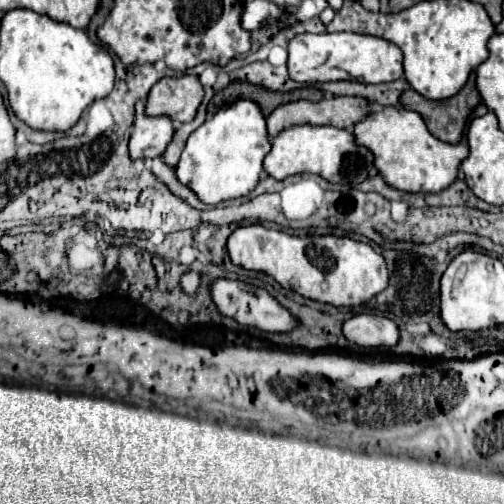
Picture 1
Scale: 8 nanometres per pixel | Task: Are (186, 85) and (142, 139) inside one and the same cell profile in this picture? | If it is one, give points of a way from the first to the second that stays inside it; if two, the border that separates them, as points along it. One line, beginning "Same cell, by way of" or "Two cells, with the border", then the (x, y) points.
Two cells, with the border (145, 100), (144, 113), (146, 115), (149, 115), (150, 117), (169, 117), (176, 127)

